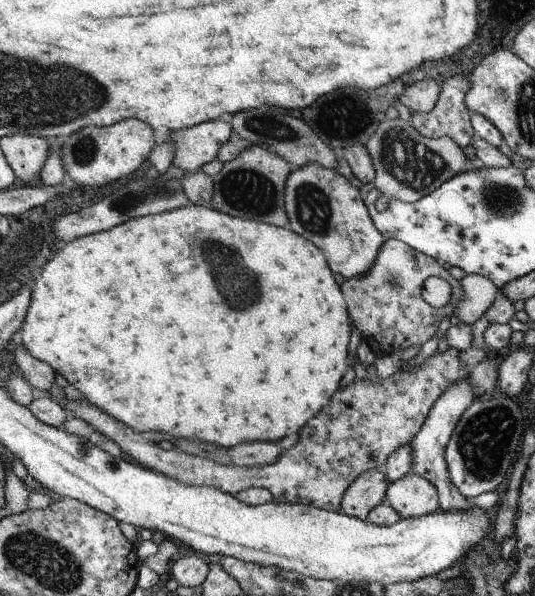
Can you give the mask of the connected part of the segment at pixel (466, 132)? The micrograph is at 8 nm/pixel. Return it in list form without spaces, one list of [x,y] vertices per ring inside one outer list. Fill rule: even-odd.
[[[449,76],[443,82],[436,107],[431,112],[426,113],[413,111],[409,122],[423,136],[429,137],[430,139],[449,137],[460,146],[460,149],[464,149],[468,144],[471,144],[475,138],[475,132],[470,121],[471,112],[464,101],[468,90],[472,86],[469,76]]]

